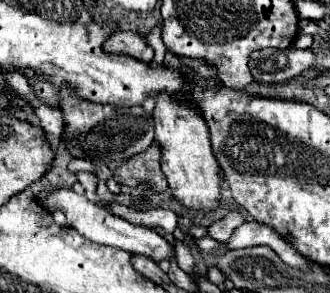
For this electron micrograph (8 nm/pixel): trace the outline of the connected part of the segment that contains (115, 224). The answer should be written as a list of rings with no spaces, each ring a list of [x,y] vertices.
[[[68,187],[52,191],[48,199],[52,199],[52,211],[62,211],[68,217],[68,225],[74,227],[78,233],[82,233],[84,237],[88,237],[90,241],[96,241],[96,243],[102,243],[102,245],[112,245],[112,247],[124,249],[128,253],[140,253],[140,255],[152,257],[154,261],[164,261],[164,259],[176,261],[174,247],[162,235],[158,235],[156,231],[152,231],[148,227],[132,225],[126,219],[112,215],[104,207],[98,207],[94,201],[88,201],[84,195],[78,195]]]

